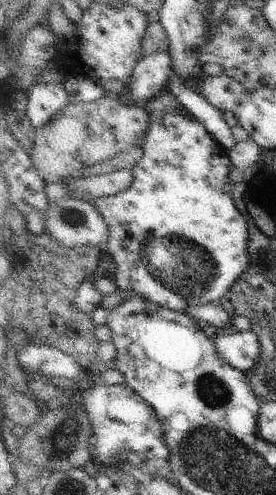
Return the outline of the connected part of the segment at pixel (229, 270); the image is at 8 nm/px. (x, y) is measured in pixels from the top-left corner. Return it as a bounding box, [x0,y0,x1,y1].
[93,90,250,313]

